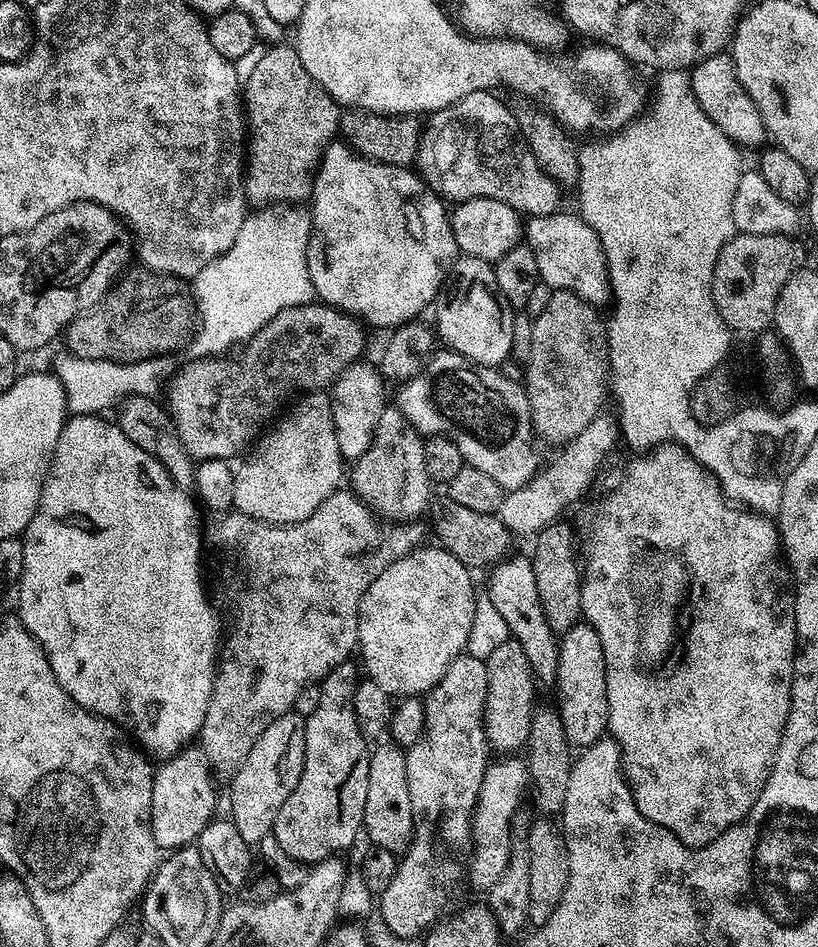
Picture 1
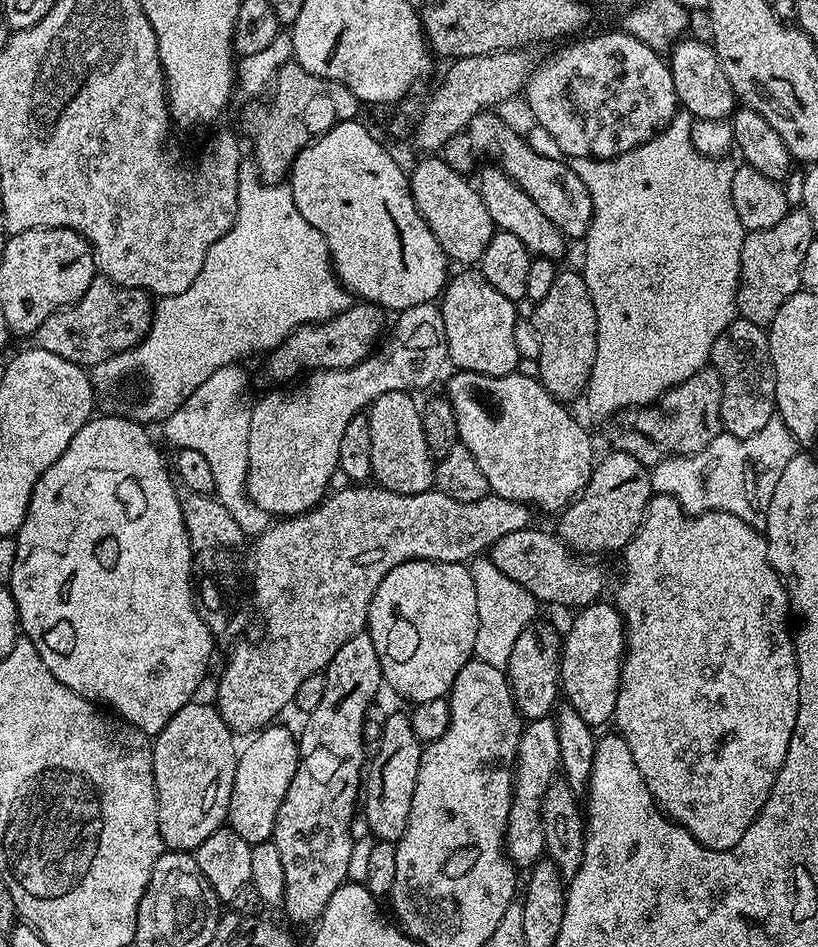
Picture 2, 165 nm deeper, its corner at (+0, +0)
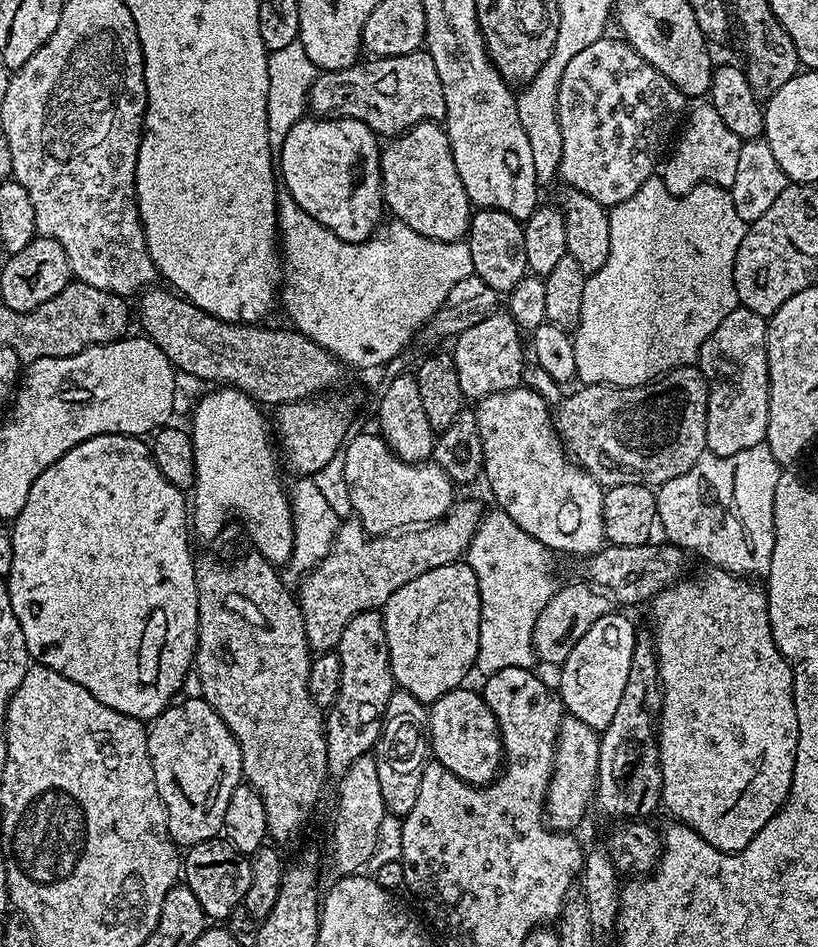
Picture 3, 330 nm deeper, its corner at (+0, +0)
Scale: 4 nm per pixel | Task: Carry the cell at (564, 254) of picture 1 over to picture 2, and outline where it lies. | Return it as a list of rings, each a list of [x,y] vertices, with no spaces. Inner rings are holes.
[[[491,166],[480,176],[478,191],[486,210],[490,210],[490,218],[493,225],[501,232],[513,232],[520,239],[522,246],[526,246],[533,257],[559,261],[559,256],[564,252],[566,237],[564,233],[534,206],[534,198],[526,194],[507,174],[498,166]]]

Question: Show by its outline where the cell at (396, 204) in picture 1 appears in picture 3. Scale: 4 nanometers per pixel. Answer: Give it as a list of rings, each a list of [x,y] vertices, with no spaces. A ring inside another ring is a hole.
[[[305,118],[300,120],[284,136],[278,149],[278,176],[283,187],[322,226],[326,226],[345,242],[362,243],[381,227],[386,216],[384,195],[380,189],[380,153],[376,133],[357,120],[333,120],[331,118]]]

